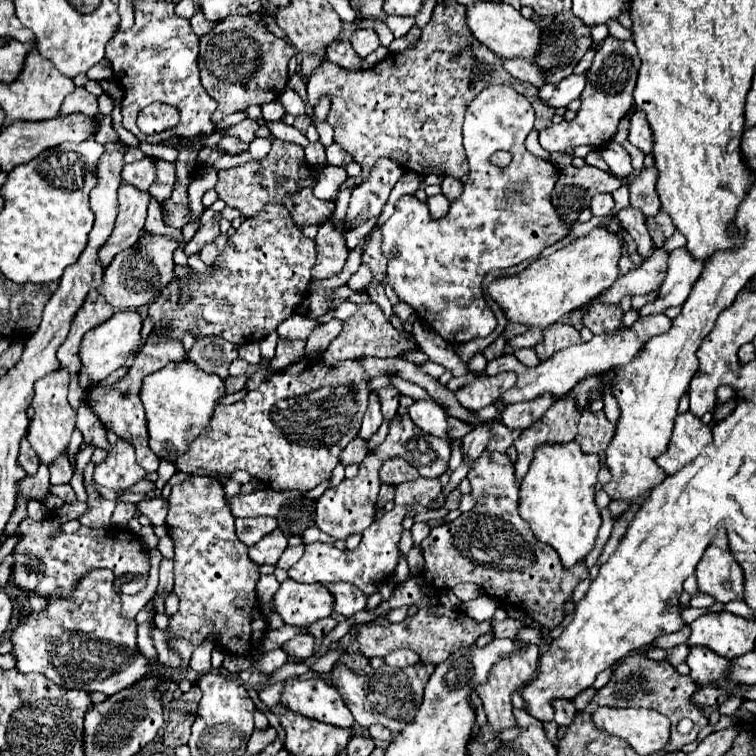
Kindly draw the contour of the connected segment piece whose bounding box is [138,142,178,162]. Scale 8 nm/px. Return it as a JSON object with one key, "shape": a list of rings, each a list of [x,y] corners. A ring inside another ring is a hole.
{"shape":[[[141,142],[138,148],[147,156],[158,157],[169,162],[174,162],[178,157],[178,151],[176,149],[162,144],[152,145]]]}

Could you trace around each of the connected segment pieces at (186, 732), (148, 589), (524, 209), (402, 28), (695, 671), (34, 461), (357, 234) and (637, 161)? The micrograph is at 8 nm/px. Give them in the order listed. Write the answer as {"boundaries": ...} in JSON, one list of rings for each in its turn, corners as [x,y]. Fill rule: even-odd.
{"boundaries":[[[[194,685],[188,693],[184,693],[180,699],[174,699],[170,703],[170,709],[168,709],[170,719],[166,721],[166,729],[162,735],[162,741],[166,747],[184,745],[188,741],[200,695],[202,693],[200,693],[198,685]]],[[[150,549],[150,570],[146,587],[134,594],[121,594],[121,615],[126,618],[135,618],[137,613],[145,607],[147,602],[154,596],[159,582],[159,565],[162,555],[158,549]]],[[[508,85],[486,87],[470,103],[464,119],[464,149],[470,163],[470,177],[464,183],[462,197],[450,205],[446,217],[432,219],[426,203],[420,203],[414,195],[404,195],[396,201],[394,215],[382,225],[384,253],[390,255],[390,251],[398,251],[398,257],[388,261],[388,283],[394,287],[400,301],[408,303],[418,317],[446,341],[456,339],[454,343],[466,343],[476,337],[488,337],[496,329],[496,317],[488,309],[482,295],[484,275],[492,269],[512,267],[532,255],[540,255],[546,245],[556,243],[566,235],[566,231],[570,231],[550,203],[550,193],[558,181],[558,169],[526,149],[525,140],[532,127],[534,109],[526,97]],[[498,149],[512,155],[510,167],[500,169],[488,161],[488,157]]],[[[386,17],[384,23],[388,25],[388,29],[392,31],[394,37],[404,37],[410,31],[410,27],[414,25],[414,19],[410,19],[410,17]]],[[[690,647],[686,665],[690,667],[690,677],[698,683],[708,681],[728,685],[726,673],[730,671],[730,661],[722,659],[720,655],[714,655],[714,651],[710,651],[708,647]]],[[[26,439],[22,441],[22,451],[20,451],[20,465],[24,467],[24,471],[26,471],[28,475],[34,475],[34,473],[36,473],[36,469],[38,469],[38,465],[40,465],[40,459],[38,459],[36,451],[30,447],[30,443],[28,443]]],[[[370,219],[370,221],[366,221],[362,227],[354,227],[352,231],[348,231],[346,233],[346,243],[348,243],[348,249],[354,249],[356,245],[358,245],[358,241],[376,225],[376,221],[378,219]]],[[[624,141],[622,147],[630,153],[630,157],[632,157],[632,165],[634,165],[634,171],[640,171],[640,169],[642,169],[642,163],[644,163],[644,153],[642,153],[638,147],[634,147],[630,141]]]]}

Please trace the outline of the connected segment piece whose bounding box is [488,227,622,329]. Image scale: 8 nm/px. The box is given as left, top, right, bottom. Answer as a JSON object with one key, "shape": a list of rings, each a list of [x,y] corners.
{"shape":[[[596,227],[568,247],[562,247],[548,257],[538,257],[522,273],[498,277],[490,283],[488,297],[500,305],[510,323],[522,323],[528,329],[546,329],[612,287],[618,279],[620,253],[622,237],[610,229]]]}

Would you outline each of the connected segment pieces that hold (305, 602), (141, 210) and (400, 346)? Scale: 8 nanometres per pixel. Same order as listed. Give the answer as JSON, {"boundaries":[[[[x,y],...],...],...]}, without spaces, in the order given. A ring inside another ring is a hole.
{"boundaries":[[[[286,579],[280,583],[278,591],[272,597],[274,611],[282,617],[286,625],[302,627],[310,625],[322,617],[330,617],[334,597],[320,583],[298,583]]],[[[120,185],[120,189],[118,189],[118,219],[116,219],[110,239],[98,251],[102,267],[108,267],[116,253],[132,247],[138,241],[144,221],[146,221],[148,201],[150,201],[148,193],[136,191],[130,185]]],[[[372,303],[372,307],[358,307],[358,311],[342,321],[342,331],[340,335],[328,345],[324,351],[326,363],[336,363],[342,359],[360,359],[360,357],[400,357],[404,353],[410,353],[416,349],[416,341],[400,333],[392,323],[384,317],[384,311],[378,303]]]]}

